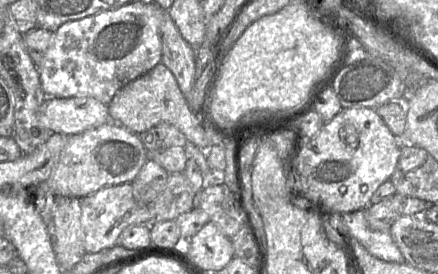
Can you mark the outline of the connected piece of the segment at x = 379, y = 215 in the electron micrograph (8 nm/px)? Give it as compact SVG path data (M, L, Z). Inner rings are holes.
M396 192L376 204L369 204L364 210L370 229L389 231L391 225L402 215L406 198Z

